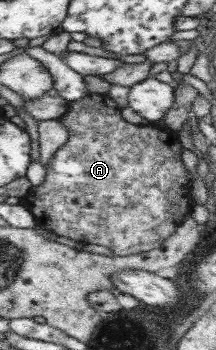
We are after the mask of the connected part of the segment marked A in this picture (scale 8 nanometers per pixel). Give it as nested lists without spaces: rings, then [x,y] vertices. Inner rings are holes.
[[[97,92],[70,101],[69,110],[60,118],[70,132],[67,147],[63,146],[51,158],[43,188],[31,189],[21,205],[36,217],[36,224],[57,236],[67,239],[73,236],[77,242],[101,244],[116,256],[133,256],[163,247],[178,232],[179,225],[190,217],[196,203],[177,132],[152,122],[131,124],[121,116],[121,109],[109,95]],[[69,174],[79,176],[79,188],[75,188]]]

